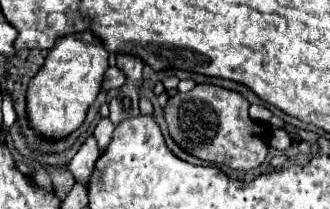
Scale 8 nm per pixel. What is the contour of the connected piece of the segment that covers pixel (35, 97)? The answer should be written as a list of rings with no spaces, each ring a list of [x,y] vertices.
[[[82,31],[82,33],[60,37],[50,49],[42,69],[28,85],[26,111],[30,125],[38,133],[54,139],[66,137],[68,133],[76,131],[82,125],[88,107],[94,103],[96,95],[100,93],[104,75],[110,67],[108,57],[110,57],[108,49],[96,37],[94,31]]]

